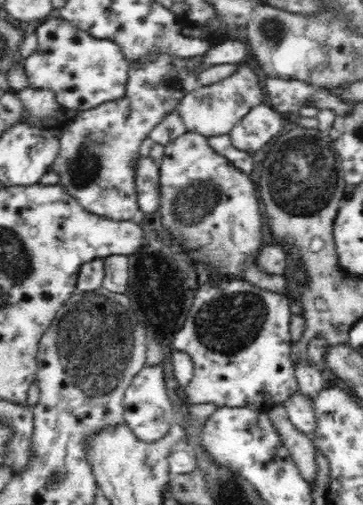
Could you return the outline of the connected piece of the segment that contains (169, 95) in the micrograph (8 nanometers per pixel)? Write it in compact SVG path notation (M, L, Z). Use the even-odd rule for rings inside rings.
M149 53L140 63L130 63L123 98L85 111L61 107L42 122L41 127L55 131L60 141L60 152L50 170L56 172L58 183L65 186L83 208L115 221L140 217L133 181L137 172L135 164L140 158L139 148L167 114L176 112L182 96L200 86L198 76L191 71L199 62L201 55L181 58L169 53Z

